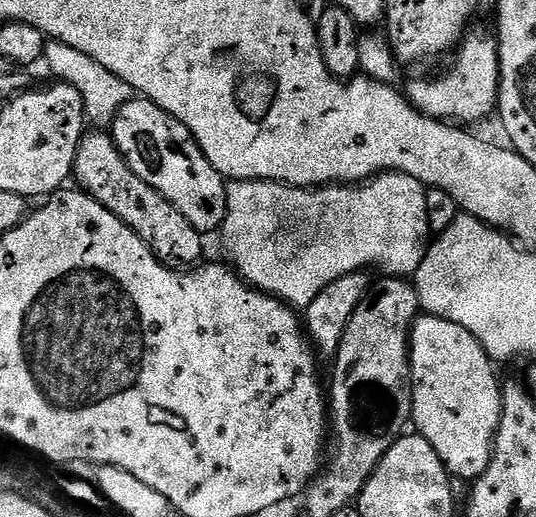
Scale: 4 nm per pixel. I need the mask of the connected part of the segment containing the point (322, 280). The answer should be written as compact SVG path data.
M381 173L362 183L340 183L313 189L299 189L296 185L284 185L282 181L228 180L227 214L221 230L223 249L227 252L228 257L226 260L233 266L234 272L242 277L252 289L258 289L260 293L269 293L272 297L277 297L292 307L305 307L322 289L329 287L329 283L341 279L341 275L370 270L370 265L376 265L381 271L380 274L389 277L410 278L417 271L423 256L427 254L429 238L432 236L429 219L425 215L427 191L428 186L422 185L420 181L404 173Z

